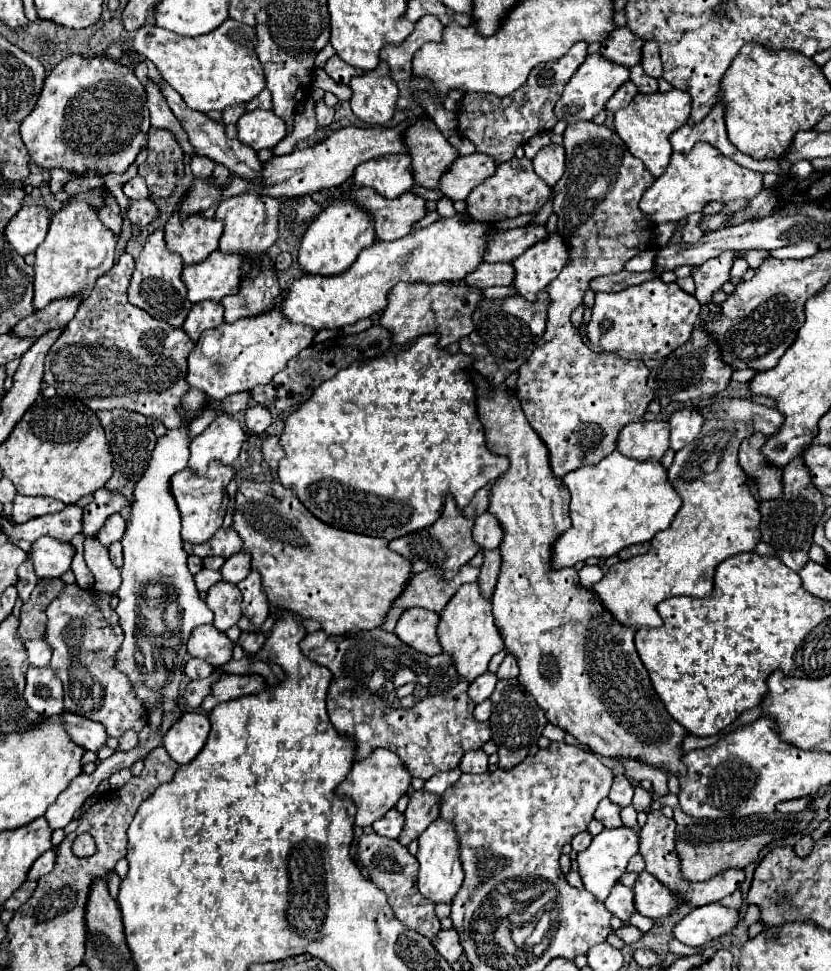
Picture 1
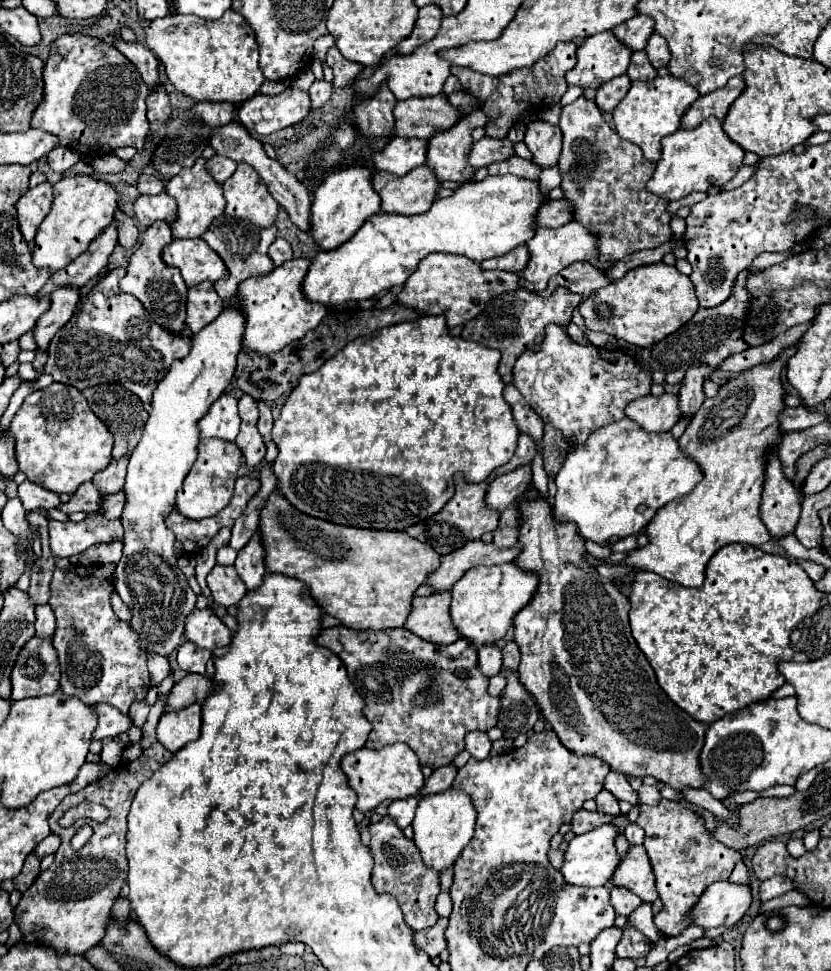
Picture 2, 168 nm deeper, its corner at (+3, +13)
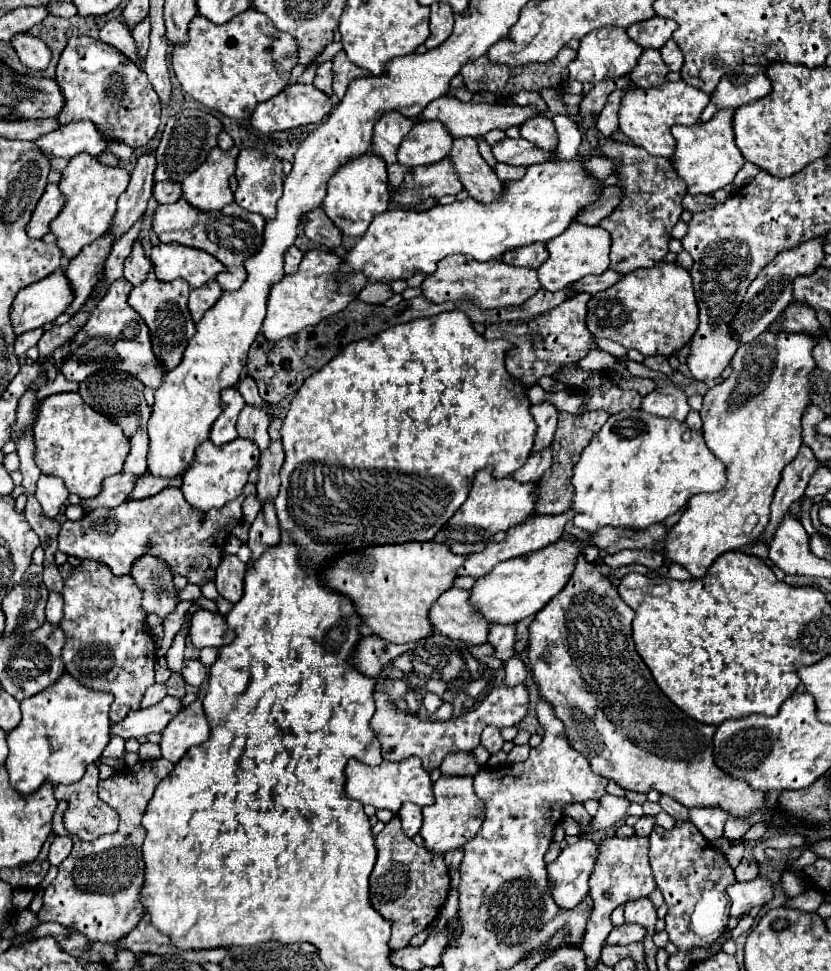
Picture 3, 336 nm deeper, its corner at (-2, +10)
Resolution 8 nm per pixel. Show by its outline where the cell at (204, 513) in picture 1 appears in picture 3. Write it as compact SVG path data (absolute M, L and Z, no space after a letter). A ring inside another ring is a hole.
M241 437L221 447L213 445L211 441L201 443L201 447L197 447L197 459L193 467L183 475L181 491L187 503L191 503L191 507L195 507L197 511L205 513L209 509L221 509L225 503L237 499L247 485L247 475L257 465L259 455L261 453L257 451L257 445Z

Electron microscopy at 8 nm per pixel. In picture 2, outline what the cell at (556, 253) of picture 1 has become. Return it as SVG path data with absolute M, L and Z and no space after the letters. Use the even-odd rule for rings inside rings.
M568 222L560 228L538 228L534 238L528 240L526 246L530 250L530 262L528 262L526 270L522 272L522 278L526 282L530 282L530 288L536 292L542 292L548 286L548 280L552 276L556 276L560 270L568 268L574 262L588 262L600 269L608 269L614 265L613 262L601 263L596 260L596 256L598 256L596 236L592 236L592 232L588 232L588 228L580 226L578 222Z

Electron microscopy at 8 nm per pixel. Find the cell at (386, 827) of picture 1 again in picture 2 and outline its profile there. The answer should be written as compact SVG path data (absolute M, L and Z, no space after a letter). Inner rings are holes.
M406 798L406 800L396 800L390 804L388 808L388 816L404 830L406 826L412 824L414 820L414 812L416 812L416 804L418 800L416 798Z

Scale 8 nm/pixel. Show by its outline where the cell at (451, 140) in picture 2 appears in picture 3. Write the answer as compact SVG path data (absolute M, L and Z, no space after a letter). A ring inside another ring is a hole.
M459 137L453 141L449 153L459 181L477 201L493 201L501 193L503 183L495 177L495 171L479 155L475 137Z

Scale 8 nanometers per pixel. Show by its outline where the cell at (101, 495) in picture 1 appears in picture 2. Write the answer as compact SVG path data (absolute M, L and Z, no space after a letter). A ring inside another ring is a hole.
M122 456L120 460L112 460L102 472L98 472L94 476L94 484L100 488L102 496L114 494L124 486L126 464L128 464L128 456Z

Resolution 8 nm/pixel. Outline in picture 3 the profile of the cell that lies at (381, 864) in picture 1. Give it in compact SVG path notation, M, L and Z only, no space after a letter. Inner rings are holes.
M393 817L375 837L375 847L379 855L369 879L371 903L385 919L393 921L391 947L397 951L409 945L409 939L425 931L427 925L439 915L449 893L449 875L443 857L429 855L429 851L423 851L423 847L415 845L403 833L399 817Z

